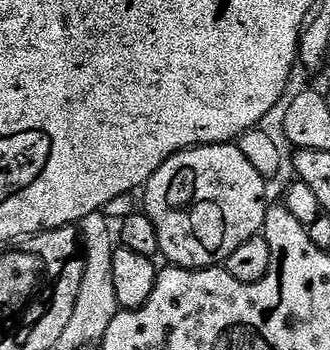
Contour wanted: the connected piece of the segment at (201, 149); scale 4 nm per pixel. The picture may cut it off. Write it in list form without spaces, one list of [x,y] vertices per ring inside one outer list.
[[[233,143],[228,145],[199,145],[192,149],[182,149],[171,159],[167,159],[167,163],[163,163],[163,167],[159,167],[159,171],[155,171],[155,175],[151,175],[151,179],[143,187],[143,194],[145,193],[143,211],[149,216],[151,223],[155,223],[155,231],[159,235],[159,247],[161,248],[160,256],[166,257],[169,260],[166,262],[178,269],[211,269],[220,266],[229,258],[231,251],[243,247],[243,243],[247,243],[247,239],[258,236],[264,230],[265,212],[270,207],[270,202],[265,201],[265,185],[267,185],[267,179],[263,175],[259,175],[259,171],[255,171],[255,167],[251,167],[247,155],[243,155],[243,151],[239,151],[236,144]]]

